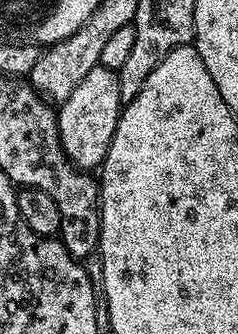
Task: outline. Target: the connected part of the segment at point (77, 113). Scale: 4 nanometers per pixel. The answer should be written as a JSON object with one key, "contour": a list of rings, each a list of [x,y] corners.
{"contour":[[[101,64],[88,72],[88,76],[84,76],[84,80],[80,80],[80,84],[76,84],[65,102],[61,103],[57,111],[58,134],[62,137],[67,158],[79,171],[94,172],[101,167],[112,144],[123,105],[119,75]]]}

